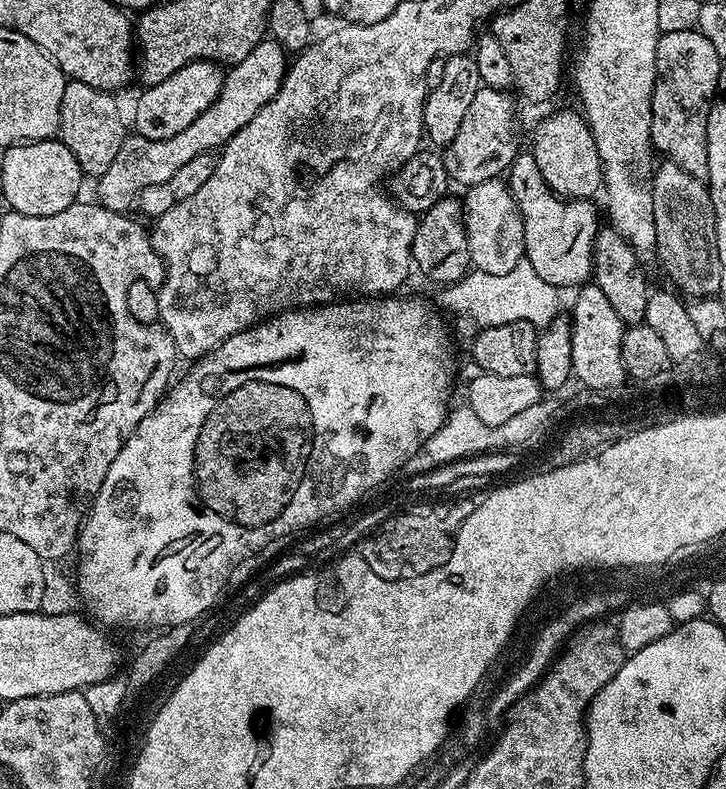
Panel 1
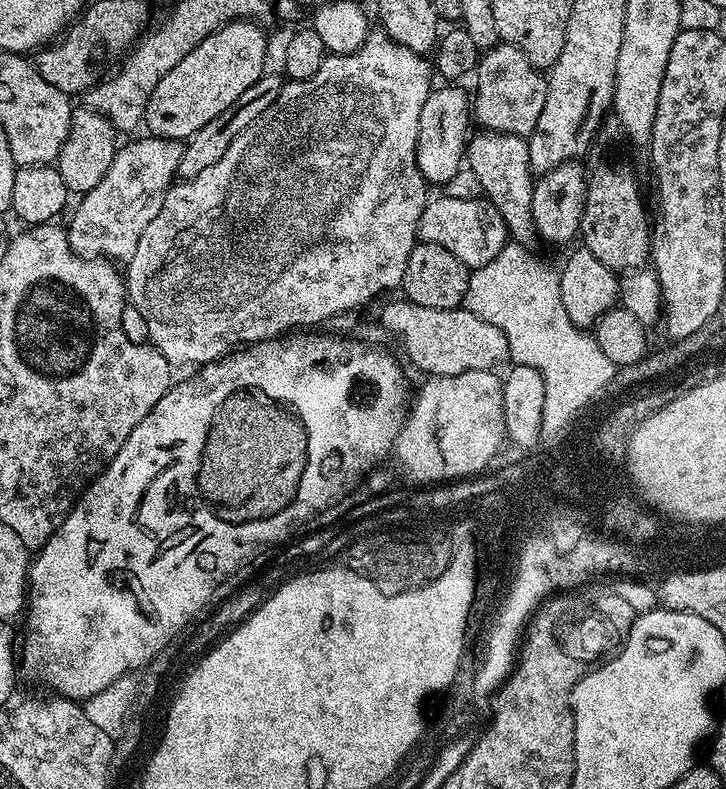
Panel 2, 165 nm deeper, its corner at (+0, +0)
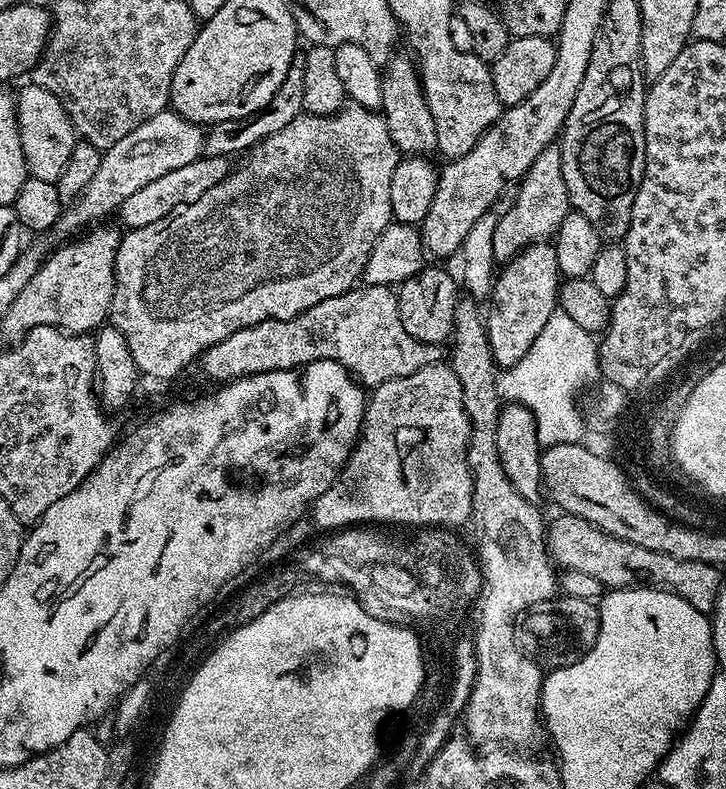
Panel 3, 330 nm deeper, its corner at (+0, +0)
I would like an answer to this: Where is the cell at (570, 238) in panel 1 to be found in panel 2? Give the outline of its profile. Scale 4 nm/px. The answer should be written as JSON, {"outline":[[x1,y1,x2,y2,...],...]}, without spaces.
{"outline":[[487,130,473,135,466,145,466,166,481,182,481,190,489,204,502,214,508,235,517,244,531,245,534,229,530,219,534,173,529,167,528,141,522,136,508,136,505,132]]}

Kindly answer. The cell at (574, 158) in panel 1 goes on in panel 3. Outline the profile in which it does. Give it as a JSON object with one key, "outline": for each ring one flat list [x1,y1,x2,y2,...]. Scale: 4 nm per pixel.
{"outline":[[552,242,531,244,529,248,524,249,513,260,507,261,499,269,498,275,495,277,495,284,492,287,490,297,492,309,487,309,486,323,490,350,495,363,501,369,513,368,524,357,526,350,530,350,530,346,534,346,534,338,538,338,538,334,542,334,542,326,546,326,546,322,550,322,550,318,558,311,561,283,562,277,556,257,556,245]]}

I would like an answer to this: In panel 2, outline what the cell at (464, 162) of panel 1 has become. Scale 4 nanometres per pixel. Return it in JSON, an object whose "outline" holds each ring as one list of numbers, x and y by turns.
{"outline":[[503,42,496,43,481,55,475,80,474,120,481,124,481,129,527,138,534,126,538,126,538,114,542,114,542,106,546,106,548,81,520,50]]}

